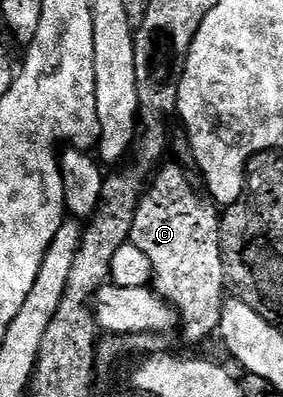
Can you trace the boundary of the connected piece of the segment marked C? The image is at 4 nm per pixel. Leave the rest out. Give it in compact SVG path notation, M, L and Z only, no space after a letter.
M161 165L140 199L130 239L146 252L152 269L151 285L177 310L182 330L184 326L184 334L192 342L219 331L226 301L218 210L197 190L182 167Z

